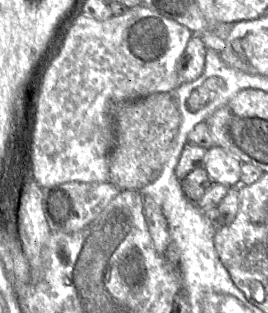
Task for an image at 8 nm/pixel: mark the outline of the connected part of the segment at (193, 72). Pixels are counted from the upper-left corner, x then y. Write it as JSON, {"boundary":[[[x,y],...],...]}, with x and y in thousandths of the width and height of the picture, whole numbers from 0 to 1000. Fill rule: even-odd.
{"boundary":[[[720,109],[660,204],[672,268],[716,262],[746,246],[765,214],[772,153],[743,109]]]}

